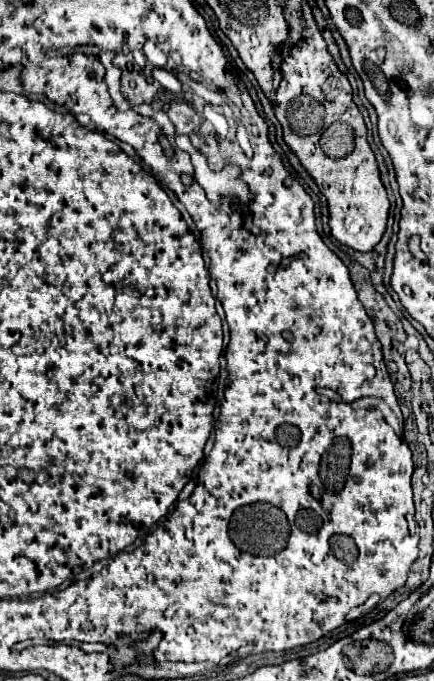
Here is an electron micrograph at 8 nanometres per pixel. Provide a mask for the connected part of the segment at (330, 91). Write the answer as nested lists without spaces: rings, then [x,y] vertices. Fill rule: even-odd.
[[[307,38],[299,42],[293,54],[285,58],[281,72],[283,80],[275,92],[273,108],[277,120],[283,126],[283,138],[327,198],[331,234],[353,250],[371,252],[385,234],[391,204],[387,190],[381,184],[375,154],[367,142],[367,126],[351,98],[351,84],[337,68],[323,38]],[[335,120],[343,120],[353,126],[355,150],[345,158],[331,160],[329,156],[323,156],[319,138],[323,130]]]

